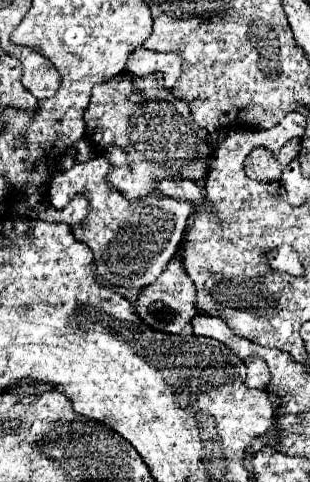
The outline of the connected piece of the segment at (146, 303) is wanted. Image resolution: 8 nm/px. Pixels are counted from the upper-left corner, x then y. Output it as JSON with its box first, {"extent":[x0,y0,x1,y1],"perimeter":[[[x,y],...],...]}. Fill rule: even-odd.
{"extent":[137,246,199,336],"perimeter":[[[183,246],[177,248],[175,256],[169,260],[167,270],[157,278],[157,282],[153,286],[147,286],[139,292],[139,302],[137,302],[137,314],[155,330],[161,332],[169,332],[169,334],[179,334],[179,336],[189,336],[193,334],[193,326],[191,320],[195,316],[199,316],[199,308],[197,308],[197,290],[189,278],[189,274],[185,272],[183,260],[181,260],[181,252]]]}

